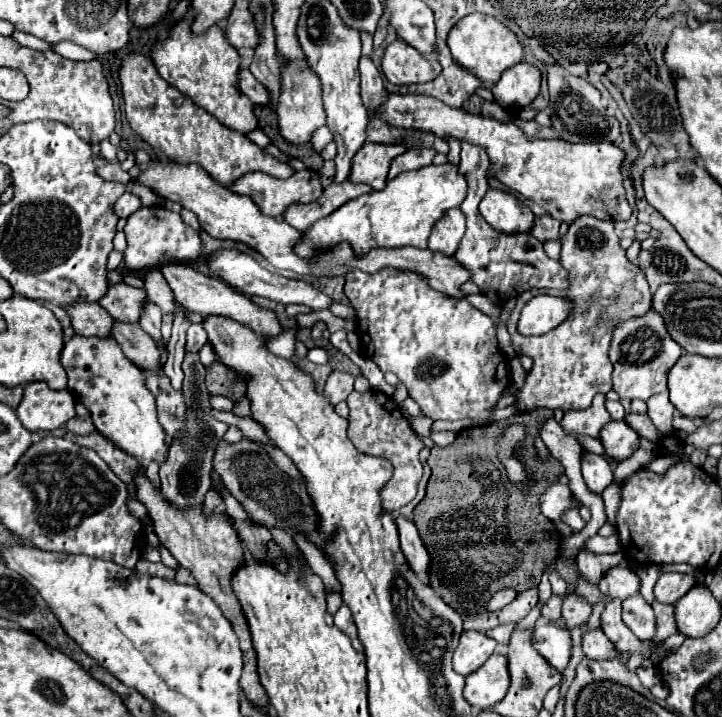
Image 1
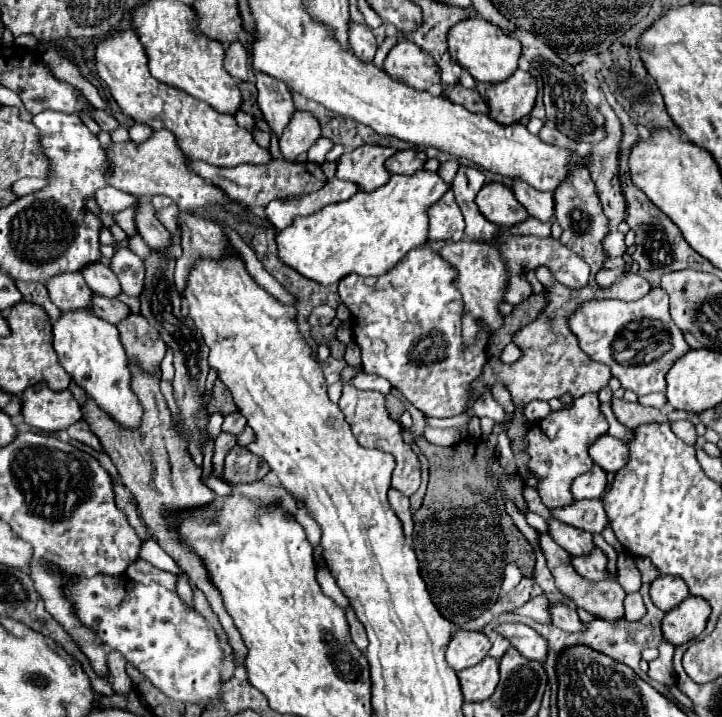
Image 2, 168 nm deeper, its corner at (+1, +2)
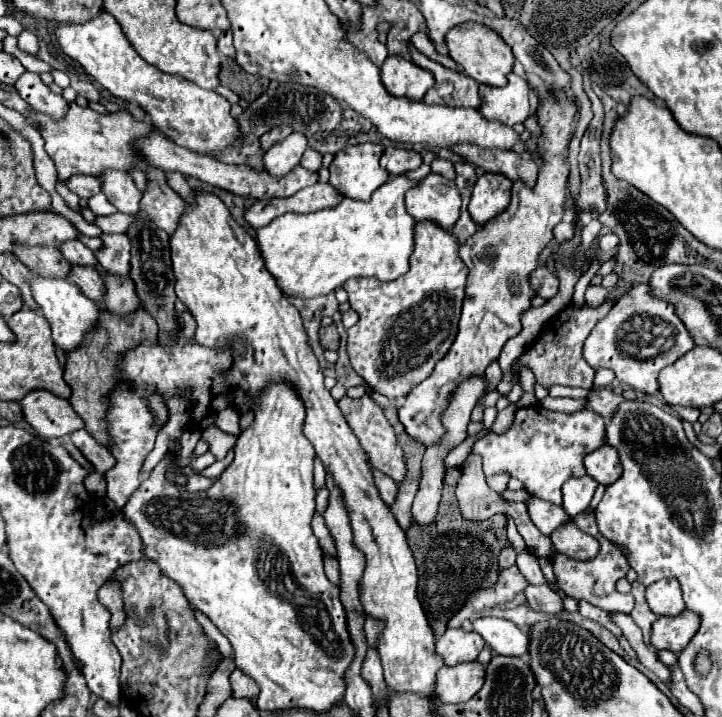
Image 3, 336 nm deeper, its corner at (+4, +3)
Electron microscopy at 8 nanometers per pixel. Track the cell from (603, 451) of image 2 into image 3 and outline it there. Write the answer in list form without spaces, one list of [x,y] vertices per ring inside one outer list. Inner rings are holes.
[[[604,444],[590,452],[584,458],[584,466],[588,476],[592,476],[600,484],[612,484],[622,476],[622,466],[620,466],[620,456],[618,450],[610,444]]]

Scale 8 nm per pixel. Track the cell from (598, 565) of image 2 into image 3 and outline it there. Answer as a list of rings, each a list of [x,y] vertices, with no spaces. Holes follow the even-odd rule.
[[[568,524],[568,528],[556,530],[550,538],[554,542],[554,548],[572,560],[592,560],[600,550],[598,540],[584,534],[574,524]]]

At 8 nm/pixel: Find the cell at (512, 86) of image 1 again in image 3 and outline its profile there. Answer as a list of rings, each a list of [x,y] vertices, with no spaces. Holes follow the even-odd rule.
[[[508,74],[508,84],[504,88],[492,88],[482,84],[480,114],[484,114],[486,120],[496,120],[506,126],[524,122],[530,116],[528,94],[528,82],[516,74]]]

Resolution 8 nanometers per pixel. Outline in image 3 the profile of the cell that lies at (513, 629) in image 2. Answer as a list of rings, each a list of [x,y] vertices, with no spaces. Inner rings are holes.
[[[478,618],[474,622],[474,632],[478,632],[492,652],[504,656],[524,656],[528,654],[530,638],[516,624],[504,618]]]

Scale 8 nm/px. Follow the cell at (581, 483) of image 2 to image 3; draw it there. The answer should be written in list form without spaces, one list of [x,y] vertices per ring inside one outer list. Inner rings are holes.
[[[580,476],[580,478],[572,478],[562,486],[562,494],[564,494],[564,502],[562,508],[574,518],[576,514],[580,514],[584,508],[588,508],[594,490],[596,490],[598,482],[594,478]]]

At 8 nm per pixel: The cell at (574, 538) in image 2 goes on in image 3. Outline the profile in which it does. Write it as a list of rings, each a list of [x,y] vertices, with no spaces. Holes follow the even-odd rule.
[[[532,496],[532,500],[528,502],[528,514],[530,514],[534,526],[536,526],[542,534],[546,534],[546,536],[550,536],[554,530],[566,526],[566,524],[572,520],[572,518],[564,512],[562,506],[548,504],[548,502],[544,502],[544,500],[540,500],[540,498],[534,498],[534,496]]]

